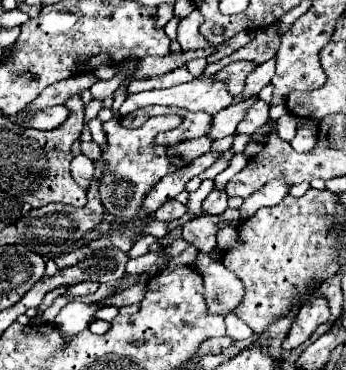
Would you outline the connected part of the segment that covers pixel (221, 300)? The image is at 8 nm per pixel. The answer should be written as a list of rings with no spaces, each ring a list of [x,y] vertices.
[[[199,254],[195,264],[205,282],[205,302],[208,312],[224,317],[232,313],[243,300],[241,280],[221,262],[209,258],[209,254]]]

